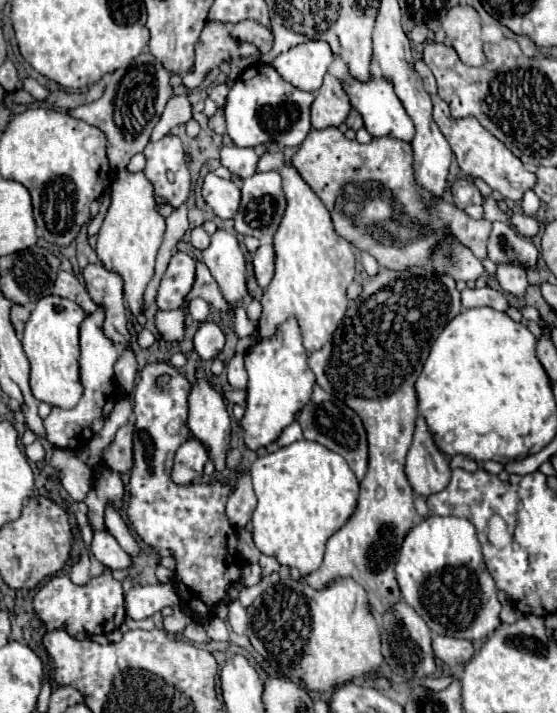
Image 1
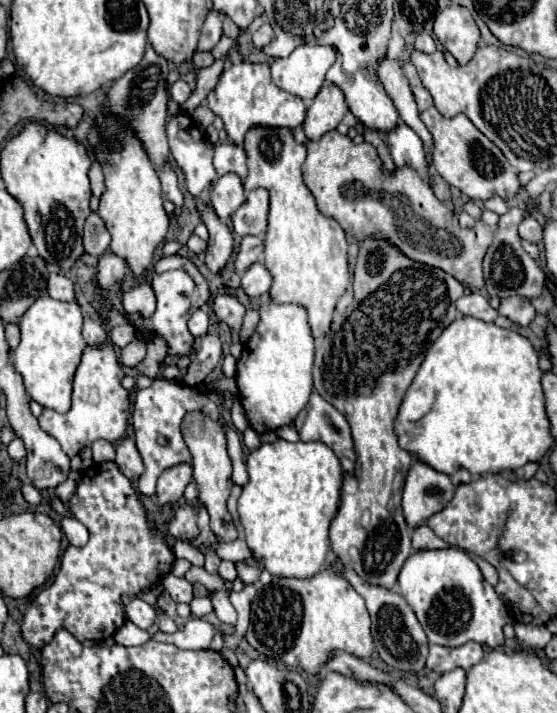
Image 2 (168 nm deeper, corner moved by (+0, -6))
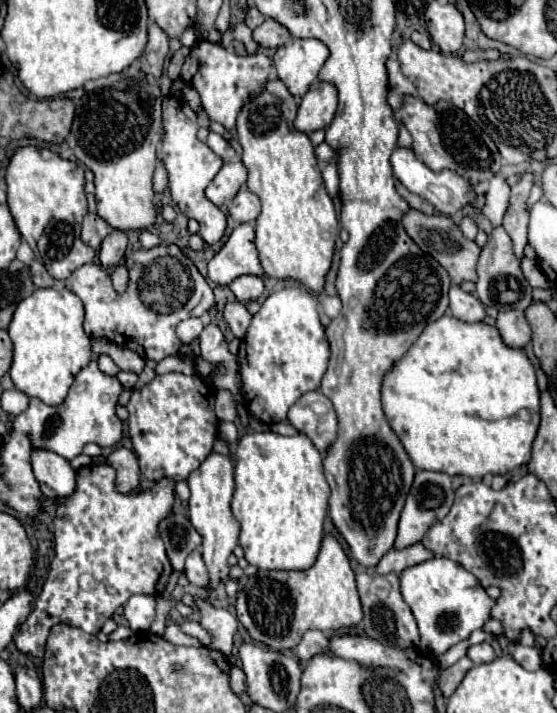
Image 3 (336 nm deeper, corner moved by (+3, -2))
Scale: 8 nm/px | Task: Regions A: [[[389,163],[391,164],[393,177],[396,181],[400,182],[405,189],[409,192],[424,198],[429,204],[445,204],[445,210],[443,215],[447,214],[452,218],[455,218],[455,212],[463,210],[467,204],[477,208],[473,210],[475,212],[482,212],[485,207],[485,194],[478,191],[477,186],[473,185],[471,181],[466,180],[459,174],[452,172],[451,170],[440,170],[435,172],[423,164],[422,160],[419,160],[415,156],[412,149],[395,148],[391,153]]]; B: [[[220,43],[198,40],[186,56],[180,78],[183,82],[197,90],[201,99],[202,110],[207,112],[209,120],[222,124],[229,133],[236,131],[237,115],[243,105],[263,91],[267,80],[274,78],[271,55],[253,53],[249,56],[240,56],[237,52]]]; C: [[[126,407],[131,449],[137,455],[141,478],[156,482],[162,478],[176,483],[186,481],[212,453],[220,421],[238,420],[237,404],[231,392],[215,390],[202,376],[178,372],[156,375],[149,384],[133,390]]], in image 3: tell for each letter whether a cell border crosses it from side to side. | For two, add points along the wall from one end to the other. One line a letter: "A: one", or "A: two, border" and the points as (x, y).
A: one
B: one
C: two, border (215, 390), (213, 405), (216, 418), (219, 421)

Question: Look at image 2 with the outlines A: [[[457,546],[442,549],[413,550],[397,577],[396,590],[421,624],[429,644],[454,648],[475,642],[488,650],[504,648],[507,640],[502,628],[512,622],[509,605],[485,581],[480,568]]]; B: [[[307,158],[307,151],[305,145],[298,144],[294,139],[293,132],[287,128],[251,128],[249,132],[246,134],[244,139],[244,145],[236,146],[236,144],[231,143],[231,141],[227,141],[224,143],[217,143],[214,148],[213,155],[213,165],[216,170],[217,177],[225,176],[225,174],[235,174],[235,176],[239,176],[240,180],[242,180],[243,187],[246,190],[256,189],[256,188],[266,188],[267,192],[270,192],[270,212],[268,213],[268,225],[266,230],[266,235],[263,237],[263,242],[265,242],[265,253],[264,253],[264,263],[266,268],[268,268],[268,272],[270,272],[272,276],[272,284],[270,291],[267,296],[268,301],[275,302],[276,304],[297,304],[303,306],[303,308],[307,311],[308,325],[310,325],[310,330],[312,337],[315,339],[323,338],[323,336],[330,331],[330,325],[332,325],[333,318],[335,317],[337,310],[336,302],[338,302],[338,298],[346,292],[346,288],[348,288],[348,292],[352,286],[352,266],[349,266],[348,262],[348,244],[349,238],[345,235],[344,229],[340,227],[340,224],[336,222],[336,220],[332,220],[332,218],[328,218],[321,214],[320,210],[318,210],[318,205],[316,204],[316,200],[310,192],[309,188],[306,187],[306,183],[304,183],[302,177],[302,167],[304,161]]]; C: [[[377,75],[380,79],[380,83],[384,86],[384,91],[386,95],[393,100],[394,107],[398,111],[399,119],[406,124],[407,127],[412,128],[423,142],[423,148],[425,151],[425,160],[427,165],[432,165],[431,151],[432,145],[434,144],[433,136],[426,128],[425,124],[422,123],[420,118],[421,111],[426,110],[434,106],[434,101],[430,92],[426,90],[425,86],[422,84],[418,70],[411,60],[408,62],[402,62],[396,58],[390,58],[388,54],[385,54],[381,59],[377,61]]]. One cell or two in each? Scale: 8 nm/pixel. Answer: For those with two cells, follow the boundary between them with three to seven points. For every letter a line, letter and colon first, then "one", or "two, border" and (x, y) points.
A: one
B: two, border (243, 146), (246, 154), (247, 175), (242, 181)
C: two, border (402, 63), (402, 70), (408, 80), (415, 104), (421, 110)

